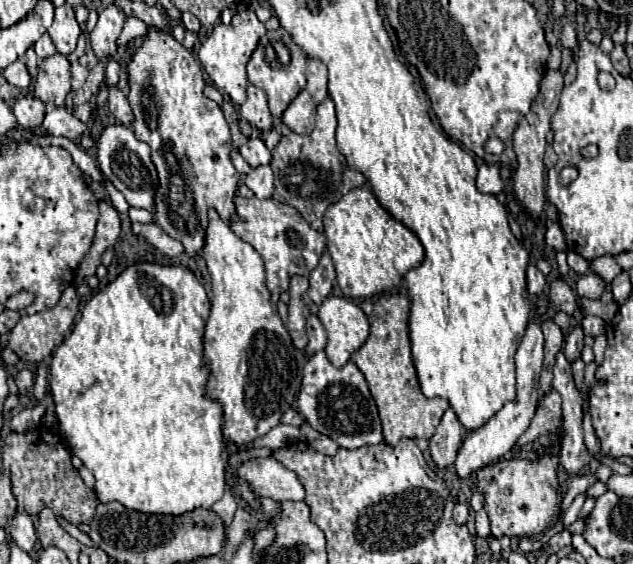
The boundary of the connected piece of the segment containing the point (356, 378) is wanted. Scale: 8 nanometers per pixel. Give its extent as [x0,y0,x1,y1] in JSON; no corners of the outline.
[298,350,384,450]

